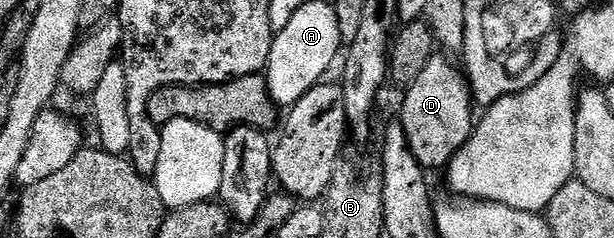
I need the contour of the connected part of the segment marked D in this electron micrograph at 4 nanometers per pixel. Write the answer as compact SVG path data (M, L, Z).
M435 57L424 65L420 77L405 88L406 100L402 103L400 122L408 137L412 157L423 169L445 168L455 153L469 141L476 126L476 104L470 94L470 84L466 76L446 59Z

